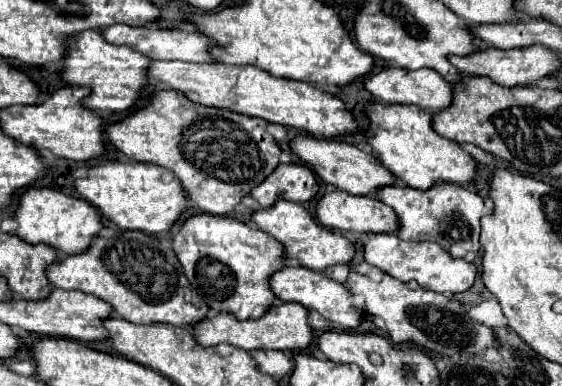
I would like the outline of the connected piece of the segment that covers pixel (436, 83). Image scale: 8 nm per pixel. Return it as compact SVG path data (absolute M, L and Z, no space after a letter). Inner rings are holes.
M390 67L380 73L372 73L370 77L364 79L364 87L378 97L380 101L388 105L416 105L420 109L438 113L444 109L444 105L452 103L452 85L442 79L440 73L432 69L416 69L416 71L406 71L400 67Z

